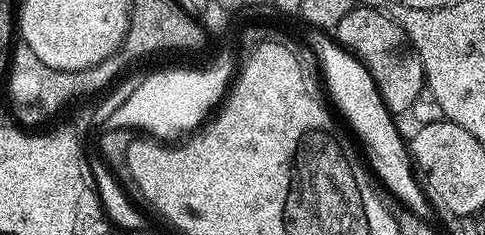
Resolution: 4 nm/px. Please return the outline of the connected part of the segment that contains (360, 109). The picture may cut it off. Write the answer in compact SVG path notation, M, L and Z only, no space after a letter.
M315 29L307 32L308 43L316 50L316 55L320 58L320 67L324 70L324 79L328 82L328 91L332 94L332 99L336 102L335 110L344 114L346 122L352 126L351 134L364 142L364 147L368 150L367 162L372 162L371 170L376 170L375 178L384 182L384 187L396 199L401 199L403 206L416 215L427 216L430 211L428 199L424 196L424 191L420 188L420 180L416 177L416 172L412 166L409 148L406 146L406 139L400 136L400 131L396 128L397 120L392 112L386 109L382 101L380 91L376 88L375 81L370 77L370 73L359 61L345 51L331 34Z

